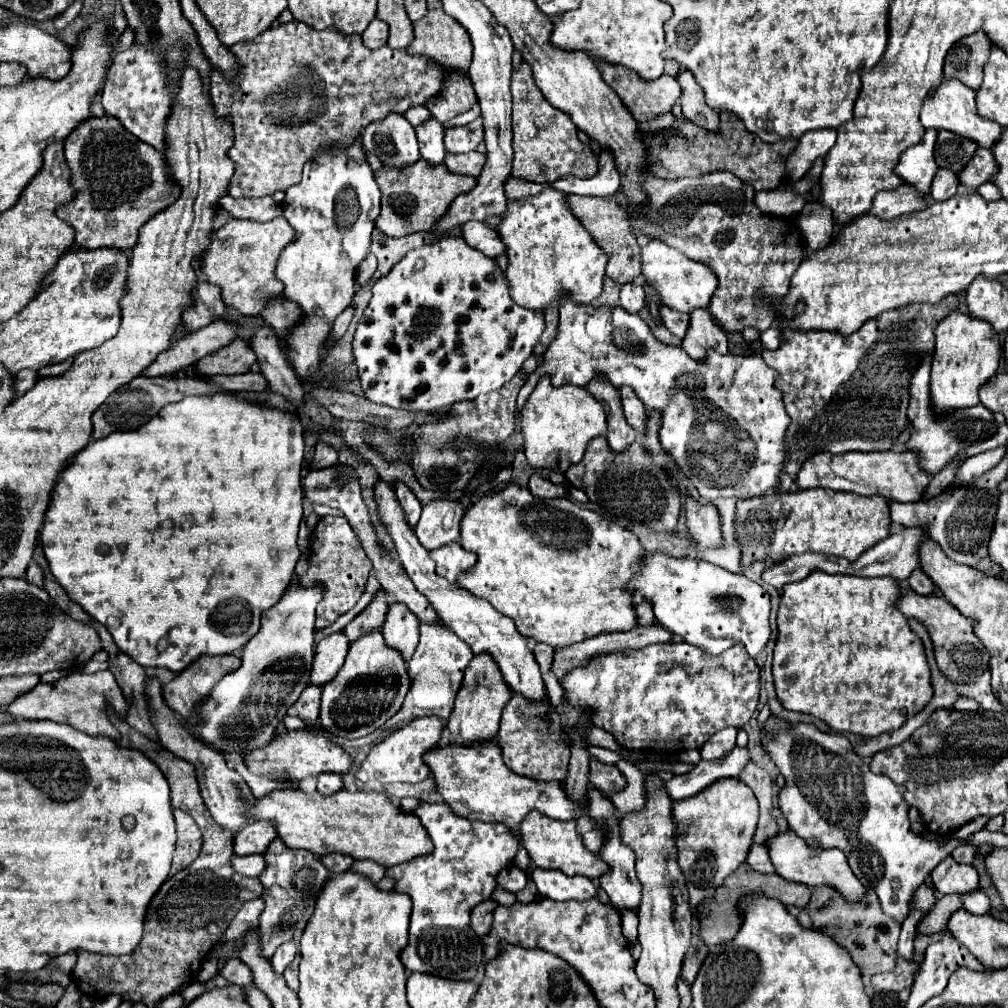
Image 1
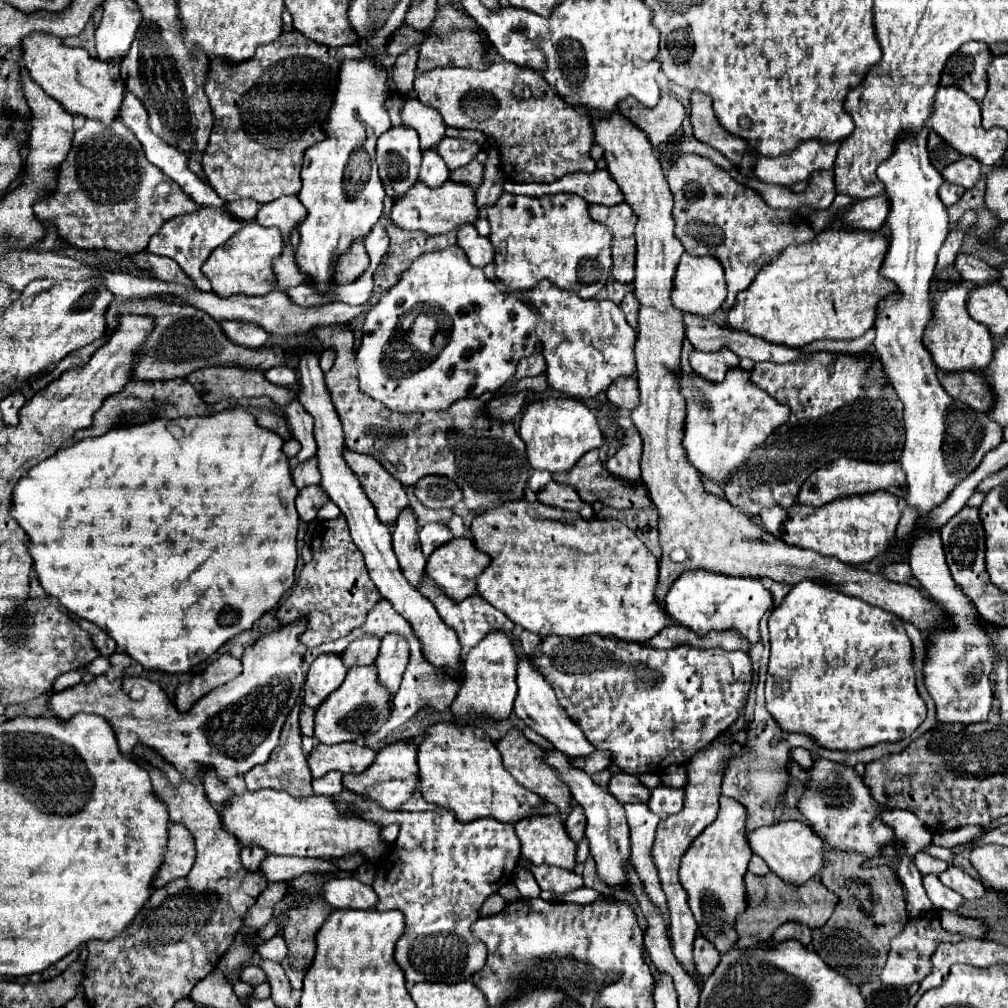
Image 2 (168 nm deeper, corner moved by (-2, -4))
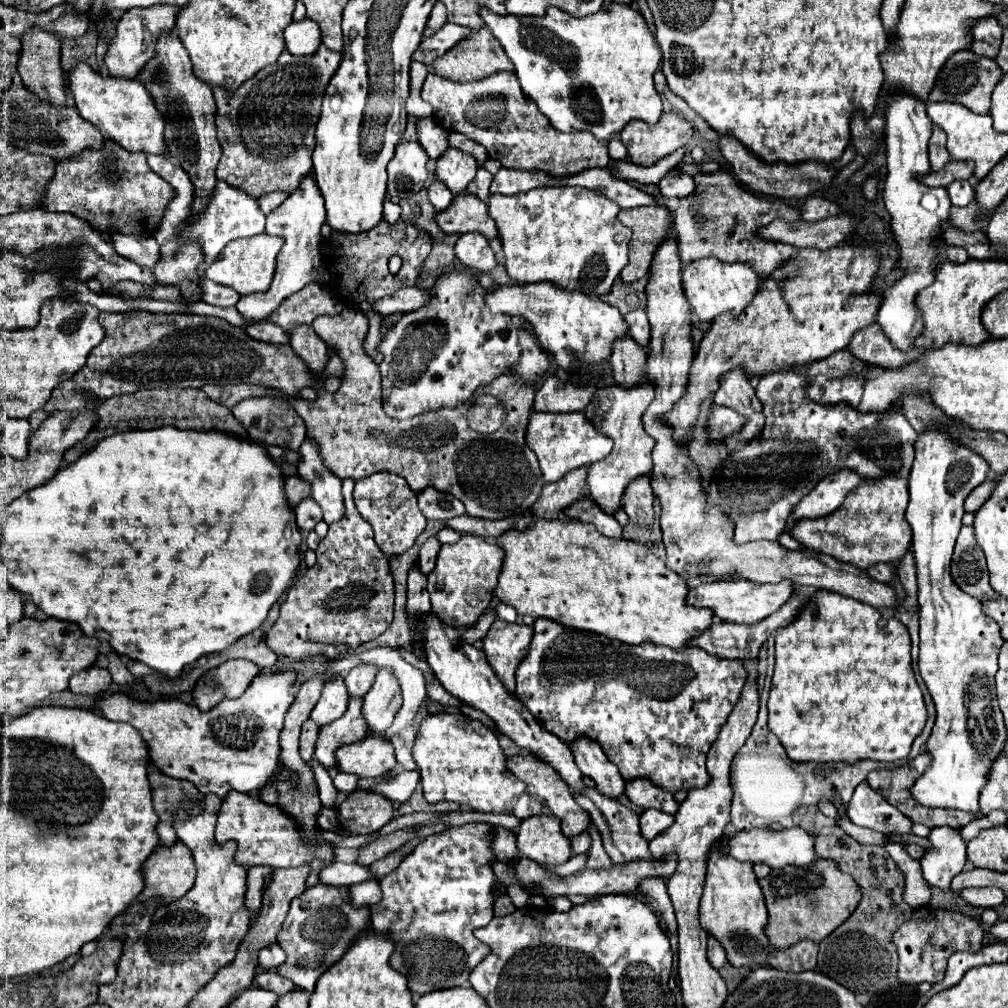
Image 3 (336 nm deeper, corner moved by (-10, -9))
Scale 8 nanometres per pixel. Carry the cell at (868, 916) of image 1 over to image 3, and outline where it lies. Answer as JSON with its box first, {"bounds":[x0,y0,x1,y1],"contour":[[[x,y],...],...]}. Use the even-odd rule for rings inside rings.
{"bounds":[815,827,913,993],"contour":[[[823,827],[815,837],[815,851],[817,857],[831,859],[839,865],[839,871],[849,873],[863,893],[855,913],[821,941],[817,967],[853,993],[877,993],[889,989],[897,983],[897,951],[891,937],[905,921],[905,915],[913,913],[903,901],[903,873],[885,847],[861,845],[839,827]]]}

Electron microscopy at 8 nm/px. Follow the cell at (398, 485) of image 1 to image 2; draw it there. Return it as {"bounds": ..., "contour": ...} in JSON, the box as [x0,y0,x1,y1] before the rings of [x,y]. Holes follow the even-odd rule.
{"bounds":[393,508,425,588],"contour":[[[411,508],[403,512],[403,516],[399,516],[393,528],[393,550],[397,554],[403,576],[413,588],[421,586],[421,580],[425,574],[425,556],[421,554],[421,548],[419,548],[417,530],[419,526]]]}

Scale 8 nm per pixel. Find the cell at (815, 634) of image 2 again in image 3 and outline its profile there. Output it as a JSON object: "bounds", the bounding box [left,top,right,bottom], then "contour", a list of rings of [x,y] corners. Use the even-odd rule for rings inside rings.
{"bounds":[769,591,925,761],"contour":[[[817,591],[787,627],[777,629],[769,729],[779,737],[793,761],[897,761],[909,755],[911,743],[923,731],[925,721],[923,693],[911,669],[909,633],[895,617],[893,621],[883,621],[881,611],[871,605],[839,593]]]}

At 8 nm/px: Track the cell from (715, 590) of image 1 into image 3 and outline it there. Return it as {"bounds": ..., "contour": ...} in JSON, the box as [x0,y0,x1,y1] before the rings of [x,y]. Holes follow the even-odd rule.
{"bounds":[687,581,793,625],"contour":[[[713,581],[713,583],[701,583],[693,589],[689,589],[687,605],[693,607],[707,607],[713,609],[715,617],[719,617],[723,623],[743,623],[753,625],[775,613],[779,607],[783,607],[793,593],[791,581],[781,581],[775,585],[759,585],[751,581]]]}

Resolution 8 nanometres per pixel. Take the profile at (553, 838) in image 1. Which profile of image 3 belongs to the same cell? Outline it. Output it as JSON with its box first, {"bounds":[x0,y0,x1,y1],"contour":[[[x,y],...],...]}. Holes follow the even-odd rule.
{"bounds":[517,815,573,865],"contour":[[[547,815],[523,819],[517,831],[517,849],[539,865],[563,865],[573,855],[571,841],[561,831],[561,821]]]}

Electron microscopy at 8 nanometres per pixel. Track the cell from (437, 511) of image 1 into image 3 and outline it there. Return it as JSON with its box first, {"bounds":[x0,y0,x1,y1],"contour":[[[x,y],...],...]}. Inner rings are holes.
{"bounds":[417,537,441,573],"contour":[[[429,537],[429,539],[423,543],[423,547],[421,547],[421,551],[419,551],[419,559],[417,559],[419,569],[421,569],[423,573],[431,573],[431,571],[433,571],[439,549],[441,549],[441,541],[439,541],[437,537]]]}

